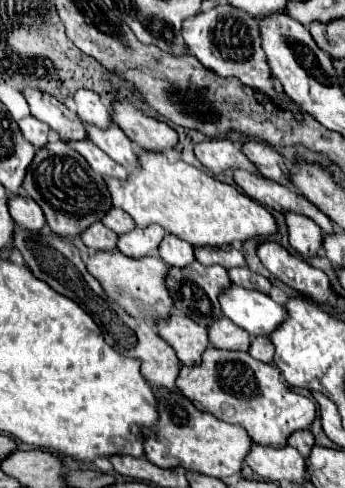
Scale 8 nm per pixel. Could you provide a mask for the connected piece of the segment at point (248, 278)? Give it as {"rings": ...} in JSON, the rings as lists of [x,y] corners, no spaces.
{"rings":[[[232,267],[232,269],[228,269],[228,277],[236,285],[256,289],[256,291],[262,291],[262,293],[270,293],[270,289],[272,289],[272,285],[266,277],[250,271],[248,267]]]}

